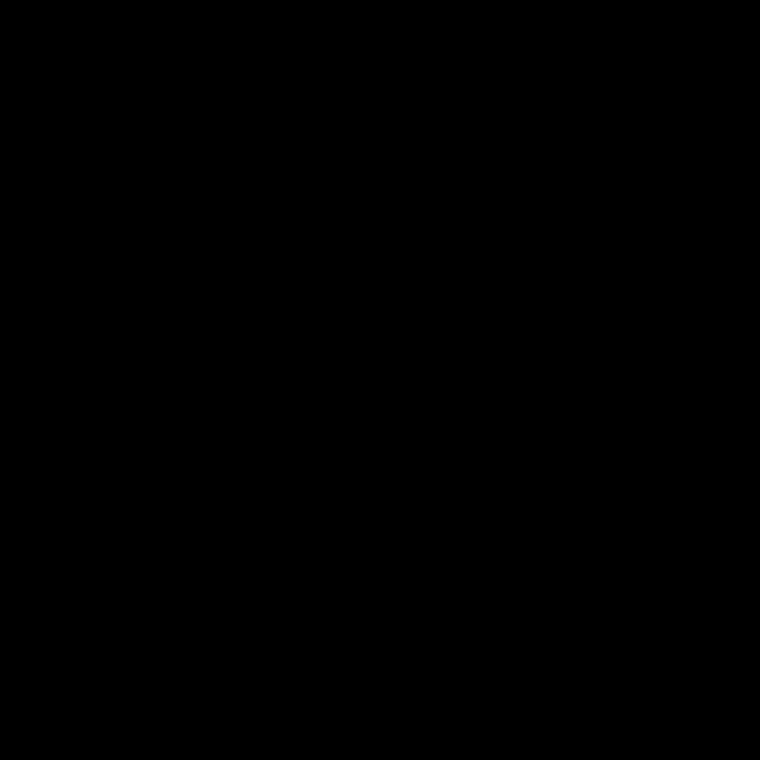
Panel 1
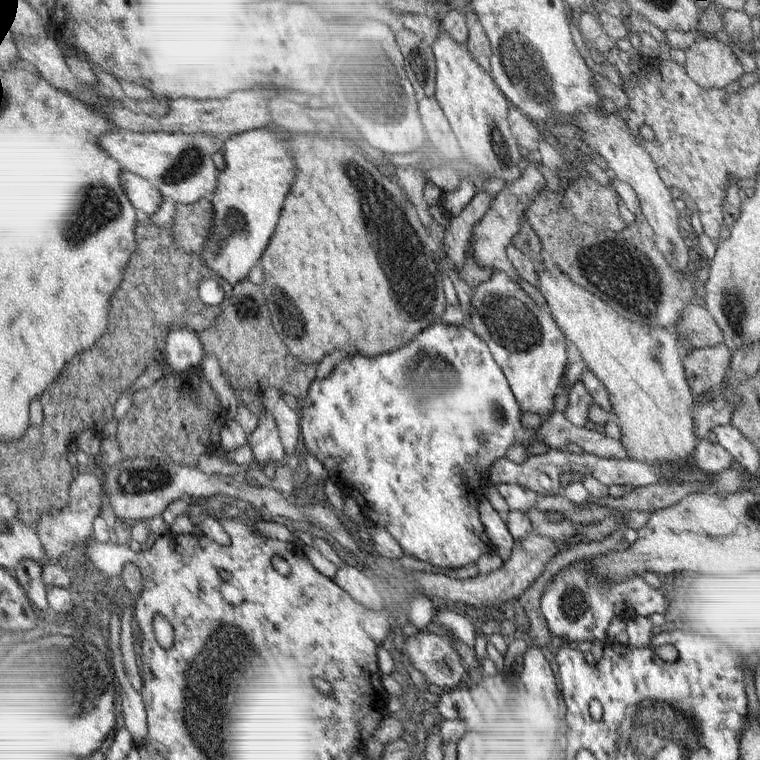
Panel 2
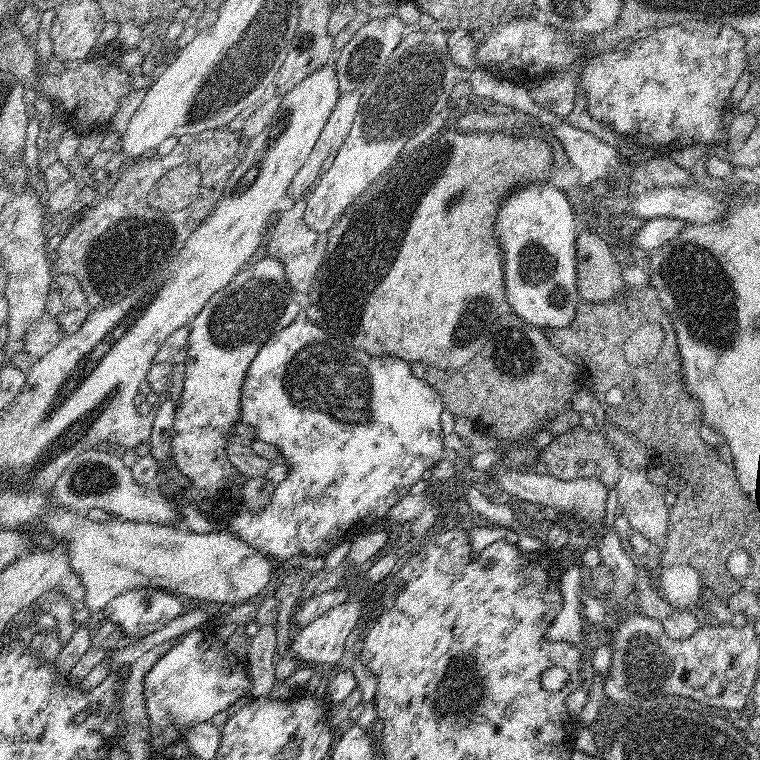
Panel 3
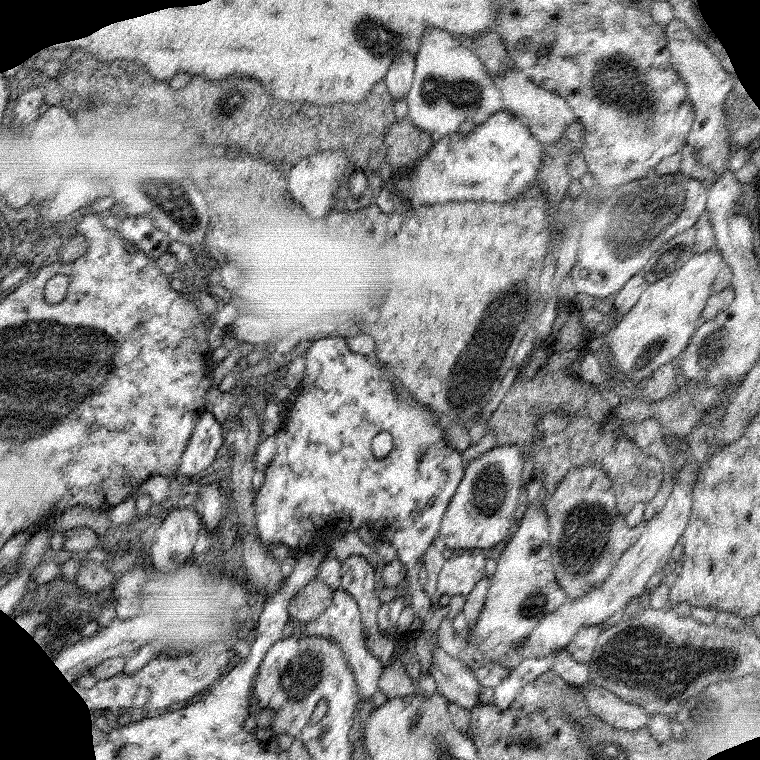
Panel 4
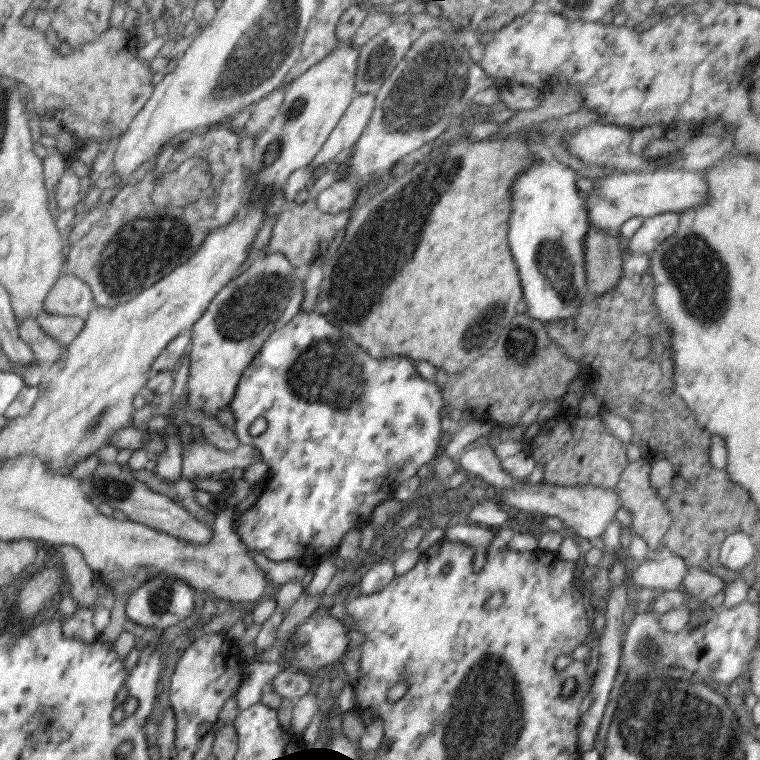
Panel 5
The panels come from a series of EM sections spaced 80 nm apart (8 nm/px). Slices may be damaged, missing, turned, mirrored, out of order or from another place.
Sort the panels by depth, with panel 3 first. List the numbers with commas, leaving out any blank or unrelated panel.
3, 5, 2, 4

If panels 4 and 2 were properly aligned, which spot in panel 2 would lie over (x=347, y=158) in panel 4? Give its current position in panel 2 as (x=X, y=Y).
(x=184, y=286)

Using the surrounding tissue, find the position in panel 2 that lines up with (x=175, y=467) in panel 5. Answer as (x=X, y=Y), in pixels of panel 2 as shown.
(x=563, y=492)

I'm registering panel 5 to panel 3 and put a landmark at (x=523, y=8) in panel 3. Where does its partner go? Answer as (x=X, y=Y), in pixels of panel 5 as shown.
(x=542, y=12)

